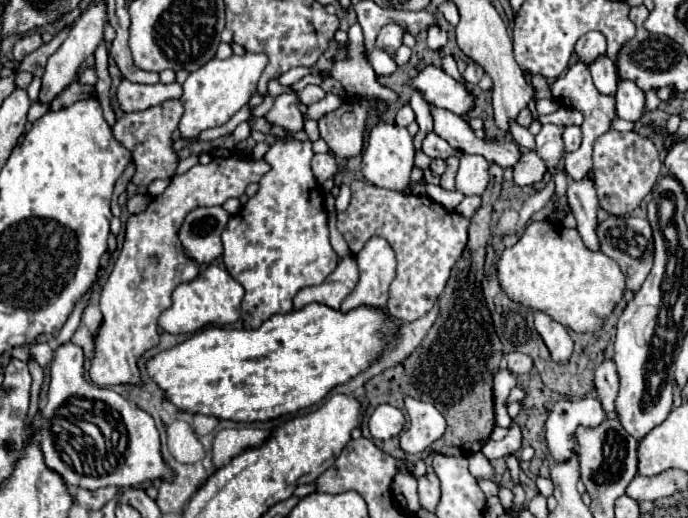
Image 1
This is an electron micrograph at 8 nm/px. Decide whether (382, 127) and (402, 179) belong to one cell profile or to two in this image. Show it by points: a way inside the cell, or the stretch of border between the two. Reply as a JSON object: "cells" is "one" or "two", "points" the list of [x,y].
{"cells":"one","points":[[381,144],[392,163]]}

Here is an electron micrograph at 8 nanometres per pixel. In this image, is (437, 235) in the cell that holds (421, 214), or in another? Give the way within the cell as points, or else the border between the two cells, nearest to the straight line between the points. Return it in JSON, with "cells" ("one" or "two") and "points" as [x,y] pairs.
{"cells":"one","points":[[429,216]]}

